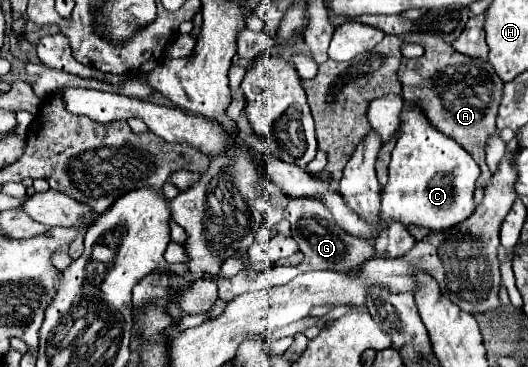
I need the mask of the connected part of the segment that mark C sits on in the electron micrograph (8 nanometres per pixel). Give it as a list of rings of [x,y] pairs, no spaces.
[[[404,102],[400,112],[400,134],[388,174],[388,184],[382,190],[380,230],[390,220],[404,222],[404,226],[424,226],[430,232],[448,230],[472,214],[474,182],[480,176],[478,164],[456,140],[434,128],[416,104]]]

